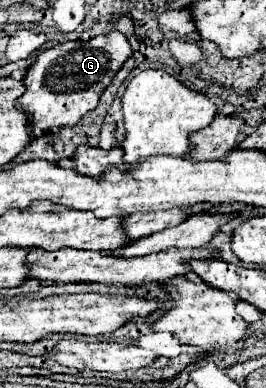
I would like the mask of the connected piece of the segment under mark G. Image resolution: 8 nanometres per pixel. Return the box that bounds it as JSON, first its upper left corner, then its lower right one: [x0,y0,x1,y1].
[16,31,132,131]

